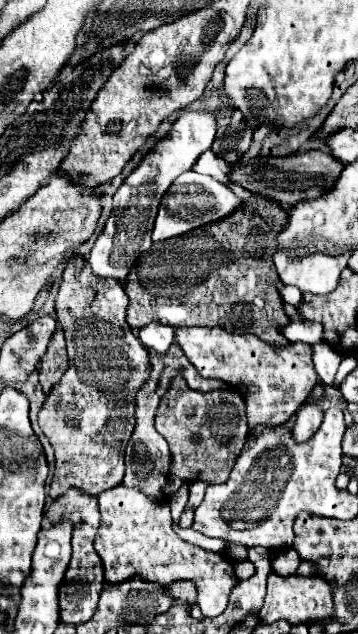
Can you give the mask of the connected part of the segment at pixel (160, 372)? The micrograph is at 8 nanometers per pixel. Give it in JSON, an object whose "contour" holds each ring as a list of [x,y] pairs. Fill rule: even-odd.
{"contour":[[[172,344],[164,356],[150,352],[150,364],[152,364],[152,376],[146,380],[146,384],[142,386],[142,390],[136,396],[136,428],[134,428],[132,440],[128,442],[128,448],[126,448],[126,474],[124,474],[122,484],[128,488],[140,488],[154,504],[164,504],[164,502],[168,502],[164,488],[166,488],[168,476],[170,476],[172,454],[170,454],[168,442],[164,440],[164,436],[160,436],[156,432],[156,426],[154,426],[154,416],[156,416],[156,408],[158,408],[162,394],[168,390],[170,380],[172,380],[172,376],[176,376],[178,370],[184,370],[184,378],[190,388],[196,388],[202,392],[226,388],[226,384],[222,380],[206,380],[206,378],[198,376],[196,368],[188,362],[188,358],[178,348],[178,344]]]}

